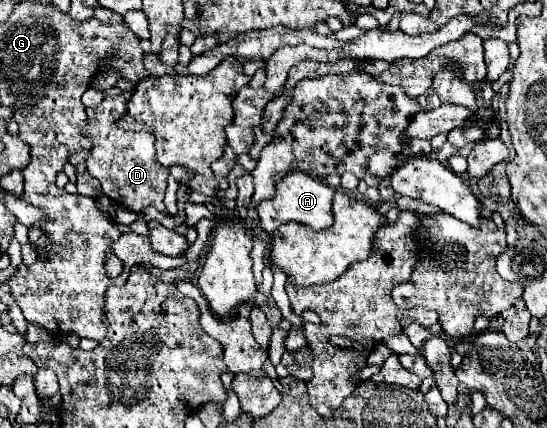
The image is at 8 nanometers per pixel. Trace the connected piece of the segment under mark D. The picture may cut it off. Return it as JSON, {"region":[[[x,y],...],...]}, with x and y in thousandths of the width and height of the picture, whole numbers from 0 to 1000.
{"region":[[[192,224],[185,243],[159,252],[159,290],[155,313],[166,318],[170,346],[159,369],[159,402],[185,425],[188,453],[196,453],[207,472],[261,495],[272,481],[283,481],[291,495],[309,500],[298,472],[309,393],[294,388],[283,374],[283,332],[276,308],[232,308],[214,294],[214,280],[229,266],[229,224]]]}

